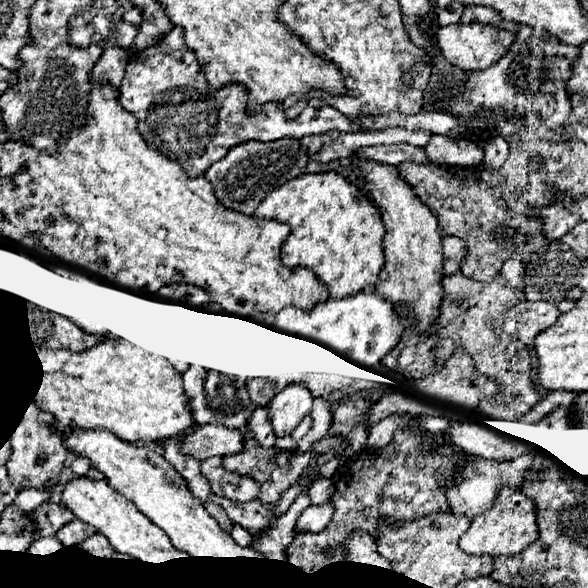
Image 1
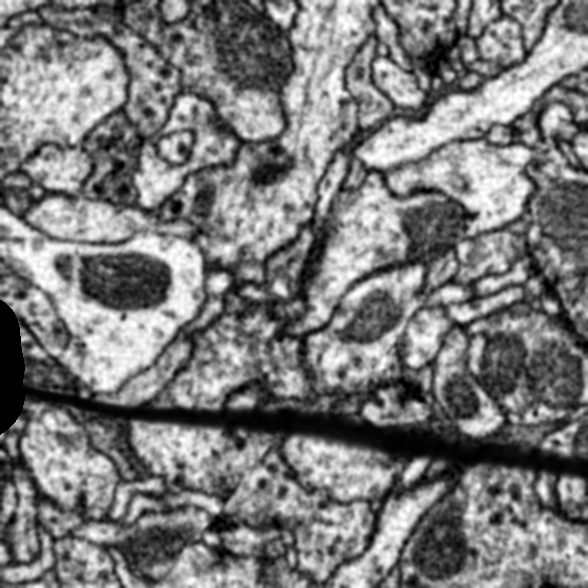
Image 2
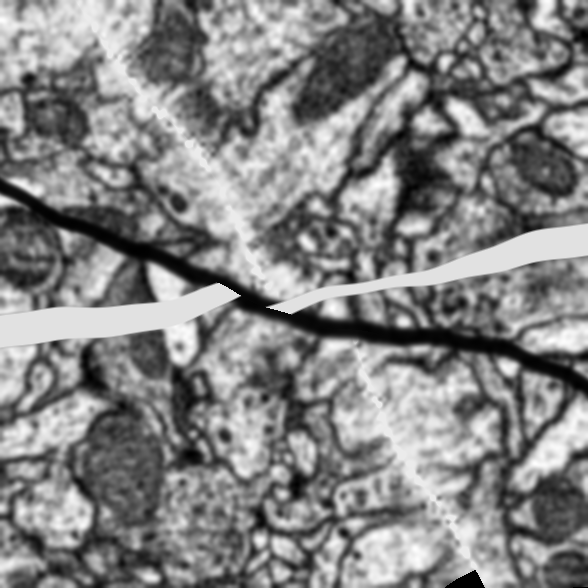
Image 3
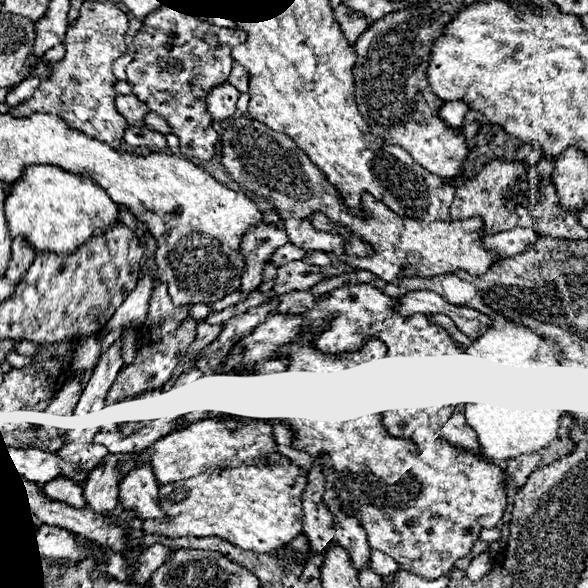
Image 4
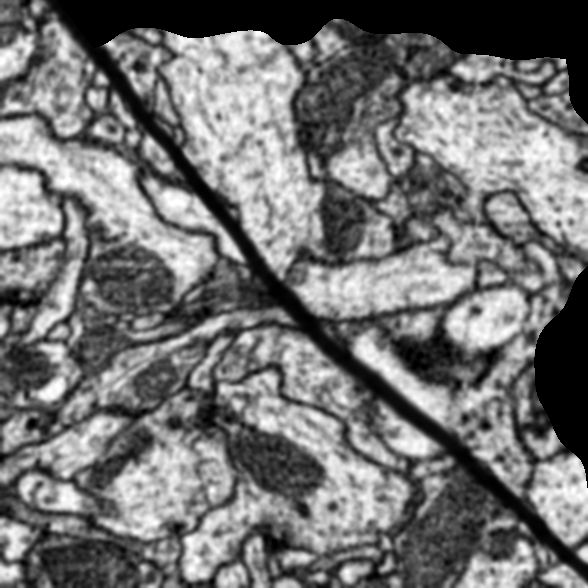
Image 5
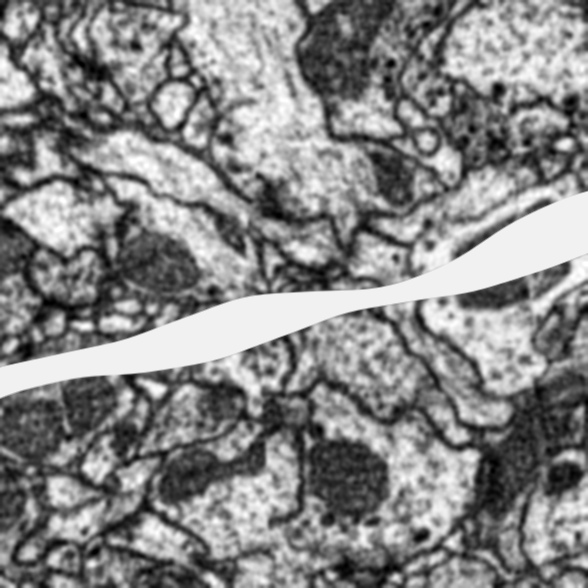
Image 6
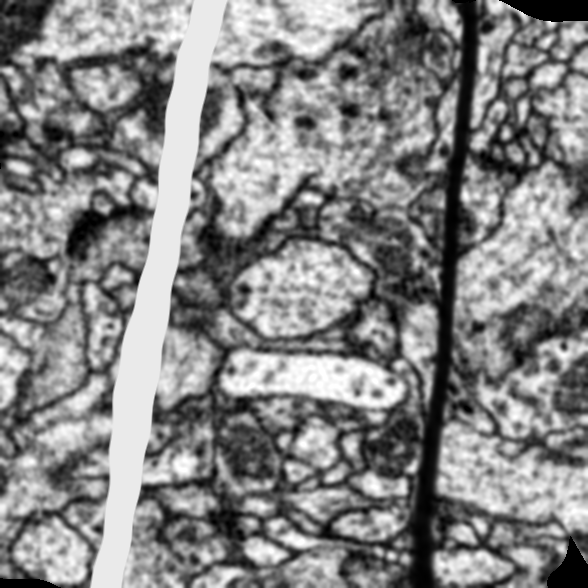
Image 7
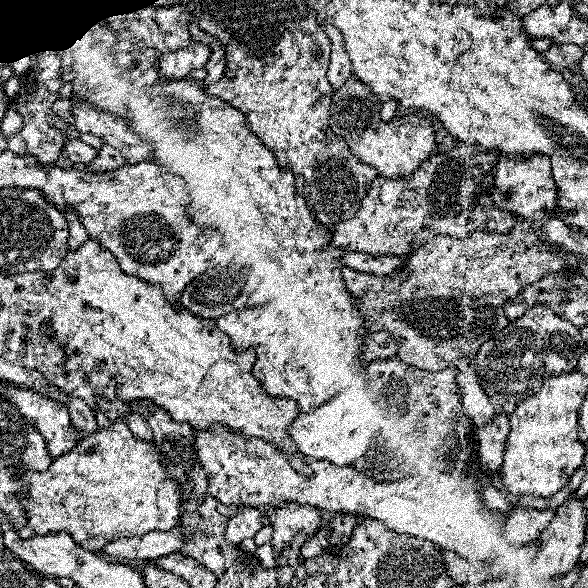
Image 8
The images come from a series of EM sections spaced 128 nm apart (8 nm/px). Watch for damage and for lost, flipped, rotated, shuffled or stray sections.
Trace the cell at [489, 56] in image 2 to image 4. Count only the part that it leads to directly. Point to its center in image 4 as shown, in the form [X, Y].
[80, 98]

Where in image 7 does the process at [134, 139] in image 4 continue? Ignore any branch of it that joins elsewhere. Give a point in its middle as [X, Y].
[514, 155]

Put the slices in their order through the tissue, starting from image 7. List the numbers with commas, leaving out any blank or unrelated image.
7, 1, 8, 3, 4, 5, 6, 2

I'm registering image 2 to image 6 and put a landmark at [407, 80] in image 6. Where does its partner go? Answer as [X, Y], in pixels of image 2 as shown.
[182, 83]

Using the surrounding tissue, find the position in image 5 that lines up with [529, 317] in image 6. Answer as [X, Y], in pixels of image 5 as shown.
[462, 387]

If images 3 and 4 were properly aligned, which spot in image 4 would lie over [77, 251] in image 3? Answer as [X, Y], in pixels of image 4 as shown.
[575, 339]

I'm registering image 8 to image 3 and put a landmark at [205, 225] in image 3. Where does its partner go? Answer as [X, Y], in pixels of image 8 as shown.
[303, 293]

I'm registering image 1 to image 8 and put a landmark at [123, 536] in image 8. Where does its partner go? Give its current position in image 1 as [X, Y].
[146, 435]

